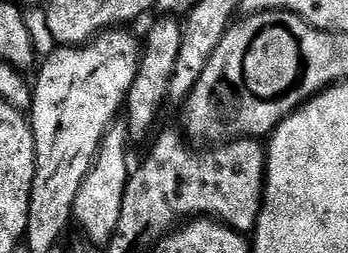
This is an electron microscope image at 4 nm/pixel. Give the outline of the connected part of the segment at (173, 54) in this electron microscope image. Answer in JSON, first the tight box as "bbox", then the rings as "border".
{"bbox":[123,17,183,143],"border":[[[158,17],[156,21],[146,32],[145,38],[143,34],[141,61],[137,64],[137,75],[123,107],[123,118],[129,128],[129,137],[134,143],[150,137],[149,129],[160,116],[161,105],[169,98],[171,76],[175,76],[175,63],[179,61],[179,48],[183,44],[182,23],[178,19]]]}

